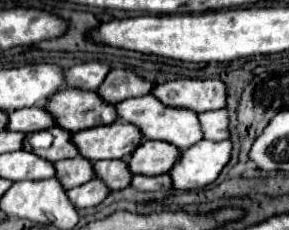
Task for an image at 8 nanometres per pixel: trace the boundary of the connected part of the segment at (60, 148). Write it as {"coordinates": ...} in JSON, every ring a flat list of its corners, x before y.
{"coordinates":[[52,126,48,132,54,136,52,146,46,148,46,150,34,150,34,154,42,156,50,162,58,162,58,160,64,160,64,158,74,158,74,156,80,154,76,144,72,142,72,132,66,132,60,126]]}

